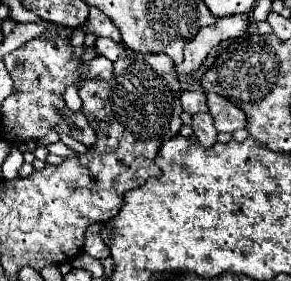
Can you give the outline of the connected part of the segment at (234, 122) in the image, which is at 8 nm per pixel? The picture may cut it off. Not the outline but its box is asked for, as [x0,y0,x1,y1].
[206,93,246,133]

